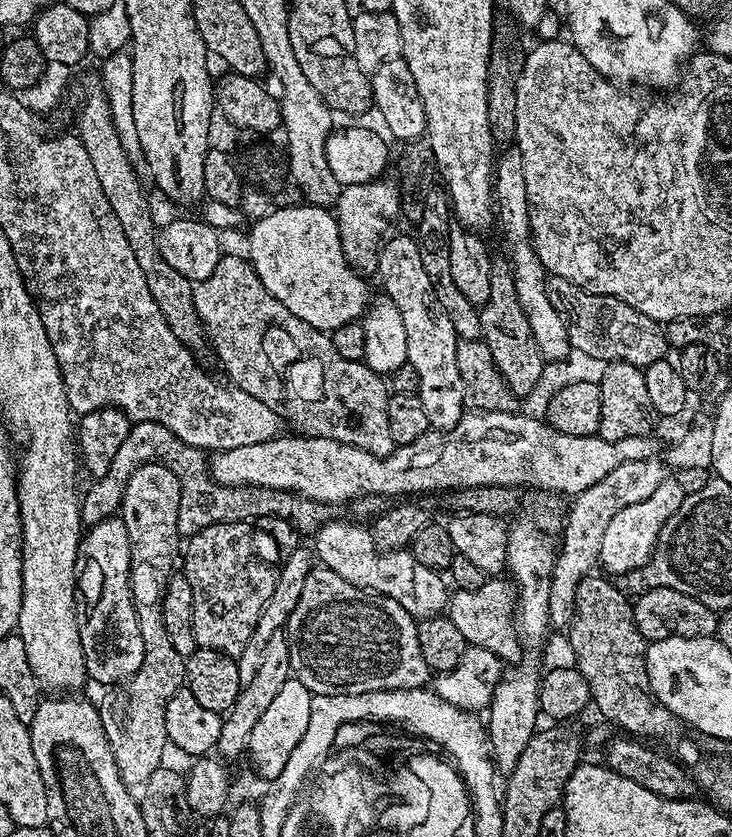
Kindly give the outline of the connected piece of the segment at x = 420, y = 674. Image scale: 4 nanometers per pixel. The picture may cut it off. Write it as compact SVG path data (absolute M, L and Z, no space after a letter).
M314 566L306 574L298 606L288 615L291 675L313 696L425 687L430 669L418 646L416 625L414 617L394 598L367 592L346 582L346 578L338 578L334 570Z

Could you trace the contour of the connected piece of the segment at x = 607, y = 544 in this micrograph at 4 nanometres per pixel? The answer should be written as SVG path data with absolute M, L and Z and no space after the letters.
M669 478L662 482L662 486L658 486L658 490L654 490L654 494L650 494L650 498L642 498L642 502L626 506L626 510L618 510L618 514L614 514L610 521L610 526L606 526L606 535L602 538L599 563L602 568L604 564L603 571L619 578L626 572L641 568L652 557L662 526L666 526L670 514L674 514L674 510L682 506L684 497L682 486L678 486L675 478Z

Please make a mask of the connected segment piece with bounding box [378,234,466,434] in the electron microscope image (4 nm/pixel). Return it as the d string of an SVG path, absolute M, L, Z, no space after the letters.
M396 234L385 242L380 252L379 276L384 283L383 291L397 304L406 326L407 364L418 370L418 395L426 410L429 429L446 433L458 426L466 411L462 374L458 374L458 337L454 322L450 322L446 310L442 310L438 302L436 287L432 284L430 274L426 274L426 266L422 266L422 254L413 237Z

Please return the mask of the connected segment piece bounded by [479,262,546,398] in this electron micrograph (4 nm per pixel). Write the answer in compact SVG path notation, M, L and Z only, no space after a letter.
M493 263L489 300L482 305L479 313L484 344L490 346L490 354L494 354L494 362L510 390L517 398L524 398L543 378L546 361L538 350L538 342L534 342L534 333L530 331L530 322L526 322L522 302L518 302L512 270L507 263Z

